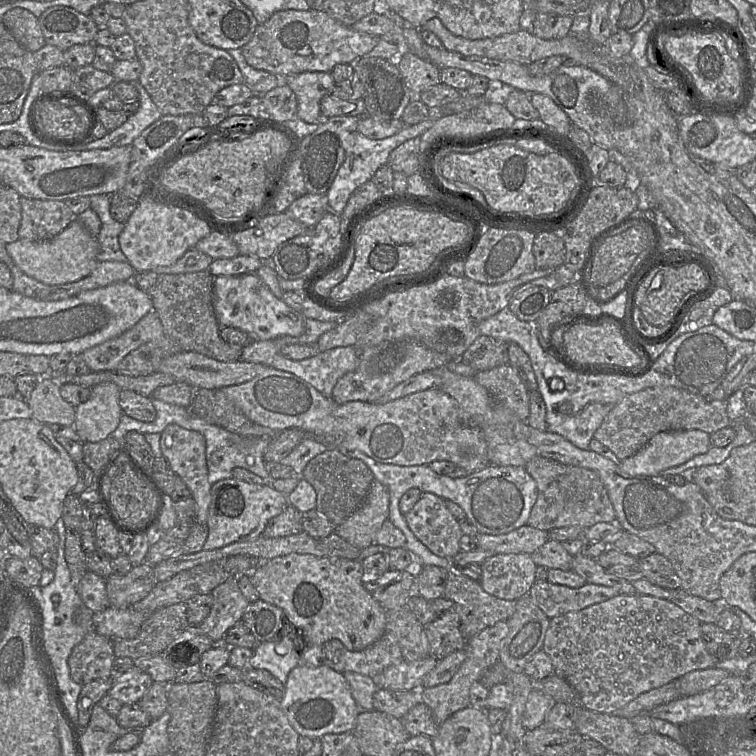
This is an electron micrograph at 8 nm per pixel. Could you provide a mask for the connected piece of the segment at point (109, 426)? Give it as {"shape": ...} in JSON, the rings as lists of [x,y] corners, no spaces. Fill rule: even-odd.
{"shape":[[[112,382],[91,388],[90,397],[75,407],[73,424],[82,442],[98,442],[111,436],[123,411],[119,405],[121,388]]]}

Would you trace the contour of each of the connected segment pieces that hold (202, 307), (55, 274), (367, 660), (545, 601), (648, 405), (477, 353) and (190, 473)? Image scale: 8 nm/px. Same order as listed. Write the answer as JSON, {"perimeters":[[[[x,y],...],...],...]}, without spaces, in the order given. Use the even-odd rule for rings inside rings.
{"perimeters":[[[[208,271],[185,274],[135,273],[133,283],[147,293],[162,323],[164,334],[184,352],[198,352],[222,362],[240,360],[243,347],[232,345],[220,336],[220,324],[213,307],[214,276]]],[[[74,219],[51,239],[30,241],[19,238],[15,242],[7,243],[6,250],[22,272],[44,284],[53,286],[76,282],[88,276],[98,263],[99,244],[96,237]]],[[[387,630],[377,642],[360,651],[348,650],[338,639],[331,639],[321,645],[302,645],[297,648],[301,655],[301,664],[329,666],[342,674],[345,672],[355,672],[371,678],[381,673],[387,667],[404,660],[396,635]]],[[[547,580],[536,581],[529,591],[531,599],[549,619],[582,610],[616,595],[617,590],[608,586],[586,583],[582,587],[571,588]]],[[[673,386],[651,387],[624,397],[604,418],[594,433],[594,439],[624,460],[642,447],[657,433],[678,430],[701,430],[708,434],[731,426],[726,412],[727,400],[708,401]]],[[[480,335],[459,359],[476,372],[509,363],[508,343]]],[[[169,424],[161,433],[160,448],[169,467],[185,483],[196,503],[196,522],[207,525],[212,485],[208,481],[204,436],[199,432],[182,428],[177,424]]]]}

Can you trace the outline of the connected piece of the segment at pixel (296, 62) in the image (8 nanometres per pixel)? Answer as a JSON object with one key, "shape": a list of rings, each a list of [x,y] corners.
{"shape":[[[282,10],[275,12],[263,24],[258,24],[251,40],[241,47],[246,62],[253,68],[280,76],[280,79],[302,72],[331,72],[337,64],[353,64],[370,52],[380,40],[368,33],[358,32],[331,18],[323,10]]]}

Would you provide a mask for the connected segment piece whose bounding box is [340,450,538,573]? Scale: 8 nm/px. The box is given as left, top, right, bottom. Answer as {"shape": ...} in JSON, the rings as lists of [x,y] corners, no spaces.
{"shape":[[[340,450],[342,453],[363,461],[372,471],[375,480],[382,483],[389,492],[389,520],[400,529],[406,538],[405,548],[416,560],[416,565],[434,565],[447,570],[453,567],[451,559],[440,557],[432,553],[422,544],[409,529],[405,516],[400,511],[400,500],[404,493],[411,488],[418,488],[422,492],[433,493],[444,500],[451,500],[458,504],[466,514],[466,520],[472,524],[480,534],[501,535],[509,533],[528,523],[531,510],[537,500],[537,484],[533,477],[521,466],[494,466],[468,474],[465,477],[452,478],[433,471],[429,465],[399,466],[375,461],[365,453],[354,450]]]}

